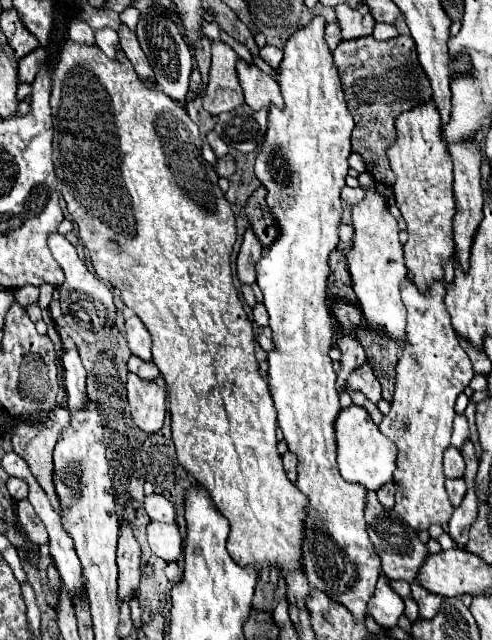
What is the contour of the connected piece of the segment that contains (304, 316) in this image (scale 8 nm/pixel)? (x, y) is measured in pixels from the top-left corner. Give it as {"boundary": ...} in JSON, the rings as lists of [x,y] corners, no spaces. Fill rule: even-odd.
{"boundary":[[[313,16],[311,22],[303,28],[299,28],[295,34],[291,34],[287,40],[285,40],[285,46],[283,46],[283,60],[279,64],[279,86],[281,86],[281,94],[283,94],[283,100],[285,100],[285,106],[283,108],[275,108],[271,106],[269,108],[269,128],[267,128],[267,134],[265,134],[265,140],[259,144],[259,152],[257,152],[257,160],[255,160],[255,176],[259,178],[259,182],[263,184],[263,188],[267,190],[267,204],[269,208],[273,210],[273,216],[279,224],[279,238],[273,242],[273,246],[269,250],[263,250],[263,256],[257,264],[257,284],[265,296],[265,308],[271,316],[271,322],[269,322],[269,328],[273,330],[273,342],[275,342],[275,350],[269,352],[269,388],[271,388],[271,398],[273,398],[273,404],[275,404],[275,410],[277,410],[277,426],[283,430],[283,436],[285,436],[285,442],[287,442],[287,448],[297,456],[297,472],[299,472],[299,478],[295,482],[295,486],[307,496],[309,504],[307,504],[307,518],[305,518],[305,538],[303,538],[303,572],[307,574],[307,580],[309,580],[309,586],[325,592],[331,600],[343,604],[357,622],[363,622],[365,614],[367,614],[367,602],[369,598],[373,596],[375,592],[375,582],[381,574],[381,560],[379,556],[375,554],[371,542],[369,542],[369,536],[367,536],[367,526],[365,526],[365,516],[363,516],[363,510],[365,510],[365,494],[367,490],[361,486],[361,484],[351,484],[347,480],[341,478],[339,474],[339,468],[337,468],[337,460],[335,460],[335,450],[337,450],[337,442],[335,442],[335,418],[341,410],[339,406],[339,392],[335,390],[335,370],[333,370],[333,360],[327,356],[329,348],[333,346],[331,340],[333,340],[333,332],[331,332],[331,326],[333,326],[333,320],[331,320],[331,314],[329,314],[329,308],[325,304],[325,290],[327,290],[327,276],[329,276],[329,266],[327,266],[327,258],[331,254],[331,250],[337,248],[339,244],[339,234],[337,234],[337,226],[341,222],[341,188],[345,186],[345,176],[347,176],[347,158],[351,154],[351,132],[355,128],[355,122],[353,122],[353,116],[351,112],[347,110],[347,104],[345,104],[345,98],[343,98],[343,92],[341,92],[341,80],[339,80],[339,72],[333,64],[333,54],[331,50],[327,48],[327,42],[325,42],[325,18],[323,16]]]}

